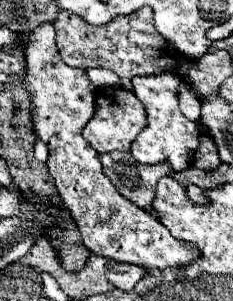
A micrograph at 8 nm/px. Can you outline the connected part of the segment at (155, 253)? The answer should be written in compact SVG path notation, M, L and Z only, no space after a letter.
M45 21L31 31L31 41L25 45L23 85L33 101L31 121L35 135L49 147L49 173L55 179L63 203L71 211L77 229L81 231L85 247L115 263L123 261L139 265L147 271L167 267L183 269L191 265L191 261L199 257L195 245L183 245L183 241L171 237L159 219L117 193L115 185L101 169L97 151L83 139L81 131L95 113L97 87L85 77L83 69L73 69L61 61L55 47L55 29L51 21Z

